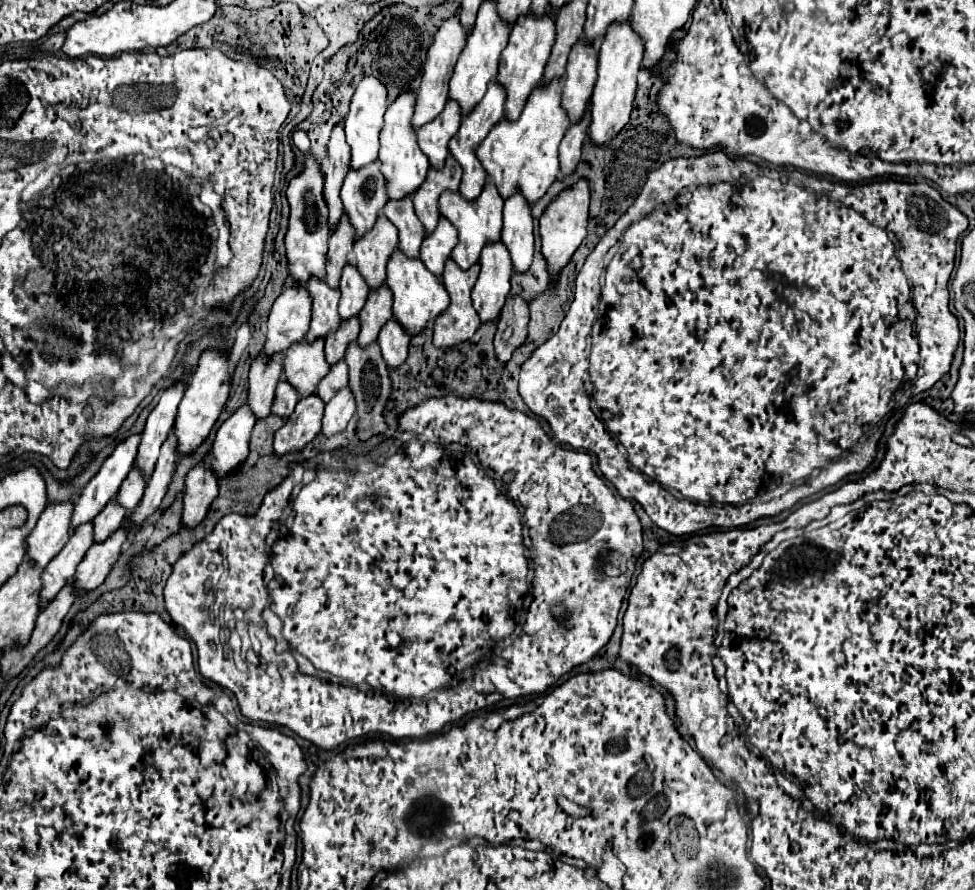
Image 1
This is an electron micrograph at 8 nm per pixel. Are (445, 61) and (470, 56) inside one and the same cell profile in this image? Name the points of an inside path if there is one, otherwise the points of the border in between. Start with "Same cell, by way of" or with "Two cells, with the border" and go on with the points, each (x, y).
Two cells, with the border (448, 101), (449, 83), (453, 76), (457, 59), (467, 44), (468, 36)

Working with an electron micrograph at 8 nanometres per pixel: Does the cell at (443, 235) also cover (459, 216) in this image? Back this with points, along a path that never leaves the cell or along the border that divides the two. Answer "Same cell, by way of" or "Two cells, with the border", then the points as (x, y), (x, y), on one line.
Two cells, with the border (440, 216), (448, 219), (448, 222), (451, 222), (453, 227), (457, 229), (458, 243), (455, 245), (450, 258)

